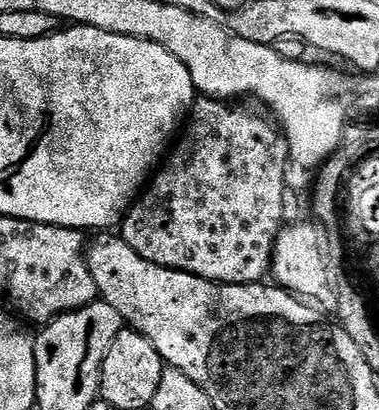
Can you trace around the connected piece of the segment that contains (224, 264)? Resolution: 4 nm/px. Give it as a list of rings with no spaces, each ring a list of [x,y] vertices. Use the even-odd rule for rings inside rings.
[[[205,95],[195,100],[180,136],[165,154],[160,168],[151,176],[138,200],[126,212],[126,218],[120,226],[120,236],[124,243],[128,243],[128,247],[132,247],[132,251],[136,251],[136,255],[140,255],[140,259],[148,259],[148,263],[156,263],[165,269],[179,269],[182,273],[191,273],[209,281],[217,281],[219,285],[256,285],[267,280],[270,273],[270,258],[274,252],[274,239],[284,225],[282,220],[283,194],[288,187],[286,165],[288,166],[290,161],[290,148],[279,126],[273,120],[265,121],[264,118],[257,117],[256,114],[249,113],[246,109],[237,109],[234,105],[237,104]]]

